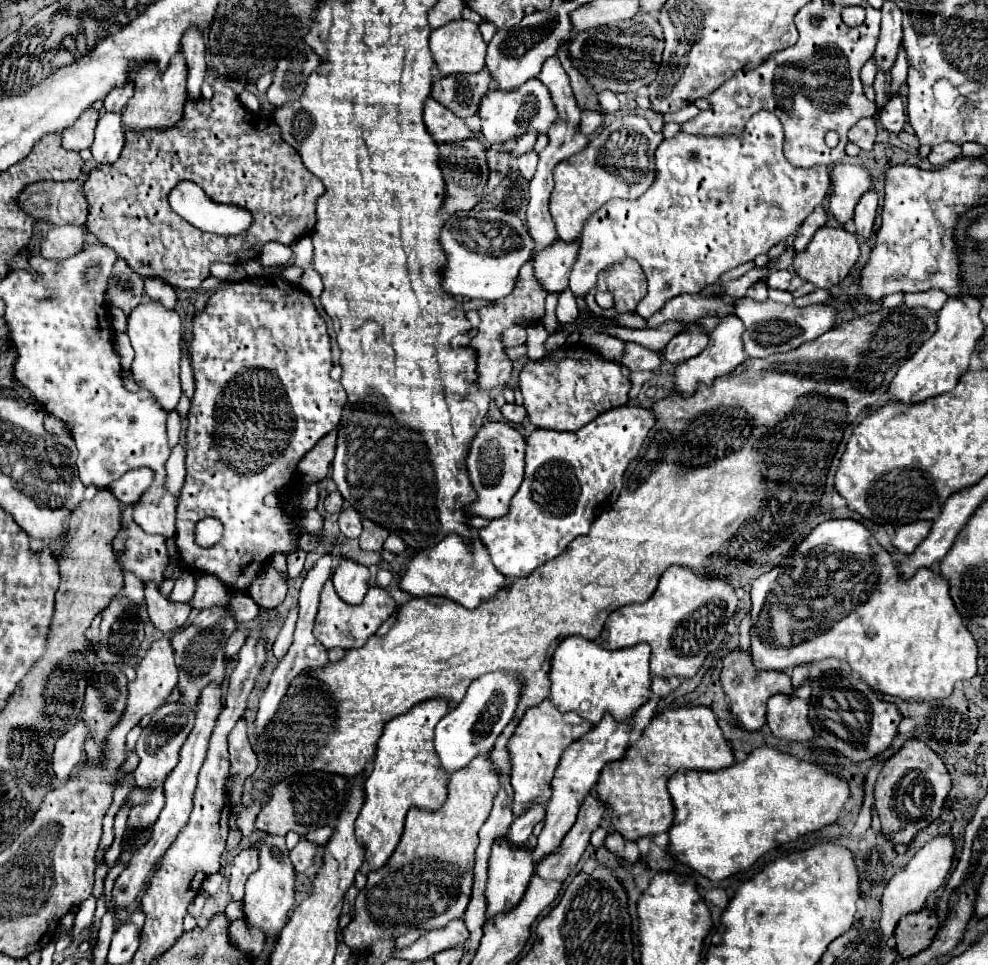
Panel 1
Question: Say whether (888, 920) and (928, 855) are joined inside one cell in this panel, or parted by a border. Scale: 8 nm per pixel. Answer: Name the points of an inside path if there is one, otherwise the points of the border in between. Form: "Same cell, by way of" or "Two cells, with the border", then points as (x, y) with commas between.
Same cell, by way of (911, 889)

